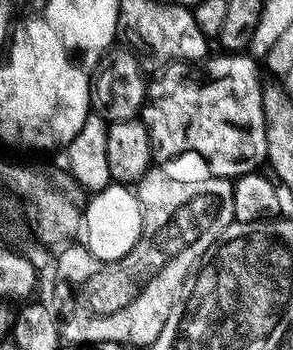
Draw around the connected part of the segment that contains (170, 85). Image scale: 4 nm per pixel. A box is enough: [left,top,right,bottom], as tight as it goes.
[141,52,266,179]

